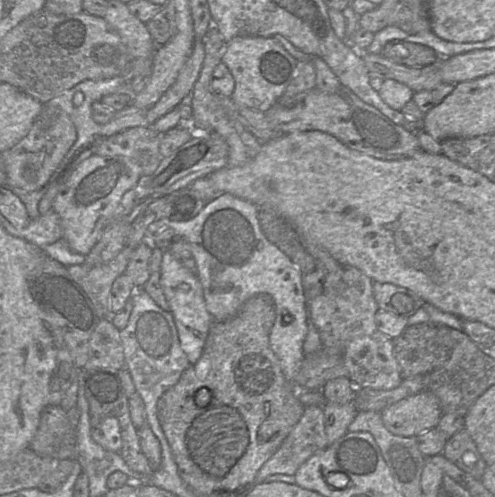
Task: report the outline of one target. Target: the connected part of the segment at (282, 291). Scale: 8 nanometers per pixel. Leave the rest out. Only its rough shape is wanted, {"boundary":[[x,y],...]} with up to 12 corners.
{"boundary":[[219,193],[190,220],[206,308],[234,317],[270,295],[270,347],[294,383],[308,333],[303,274],[265,237],[257,205]]}

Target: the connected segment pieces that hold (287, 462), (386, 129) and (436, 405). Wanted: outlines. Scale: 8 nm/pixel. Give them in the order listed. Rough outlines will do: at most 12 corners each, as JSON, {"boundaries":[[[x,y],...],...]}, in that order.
{"boundaries":[[[306,406],[256,478],[294,475],[328,445],[323,407]],[[343,85],[279,98],[275,131],[325,132],[382,160],[422,150],[416,134]],[[425,389],[388,406],[392,434],[417,437],[435,428],[438,397]]]}

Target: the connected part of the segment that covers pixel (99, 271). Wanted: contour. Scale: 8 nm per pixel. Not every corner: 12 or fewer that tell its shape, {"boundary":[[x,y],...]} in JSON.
{"boundary":[[125,245],[101,266],[67,270],[92,301],[99,319],[111,317],[109,294],[135,248]]}

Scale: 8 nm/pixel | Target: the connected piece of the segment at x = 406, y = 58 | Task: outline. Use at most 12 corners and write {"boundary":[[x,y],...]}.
{"boundary":[[405,41],[387,43],[385,58],[408,67],[439,59],[430,47]]}

